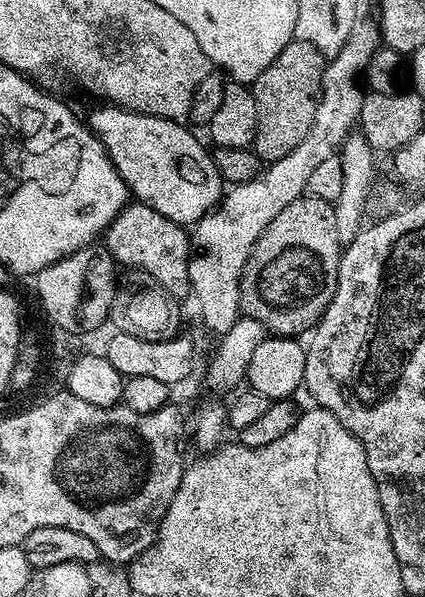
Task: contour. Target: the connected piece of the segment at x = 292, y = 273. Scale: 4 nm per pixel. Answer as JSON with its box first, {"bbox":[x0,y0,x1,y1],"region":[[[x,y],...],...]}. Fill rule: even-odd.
{"bbox":[240,199,340,337],"region":[[[295,199],[273,217],[251,250],[240,277],[240,312],[261,321],[271,335],[299,337],[302,331],[310,332],[333,301],[340,254],[334,206],[324,199]]]}

